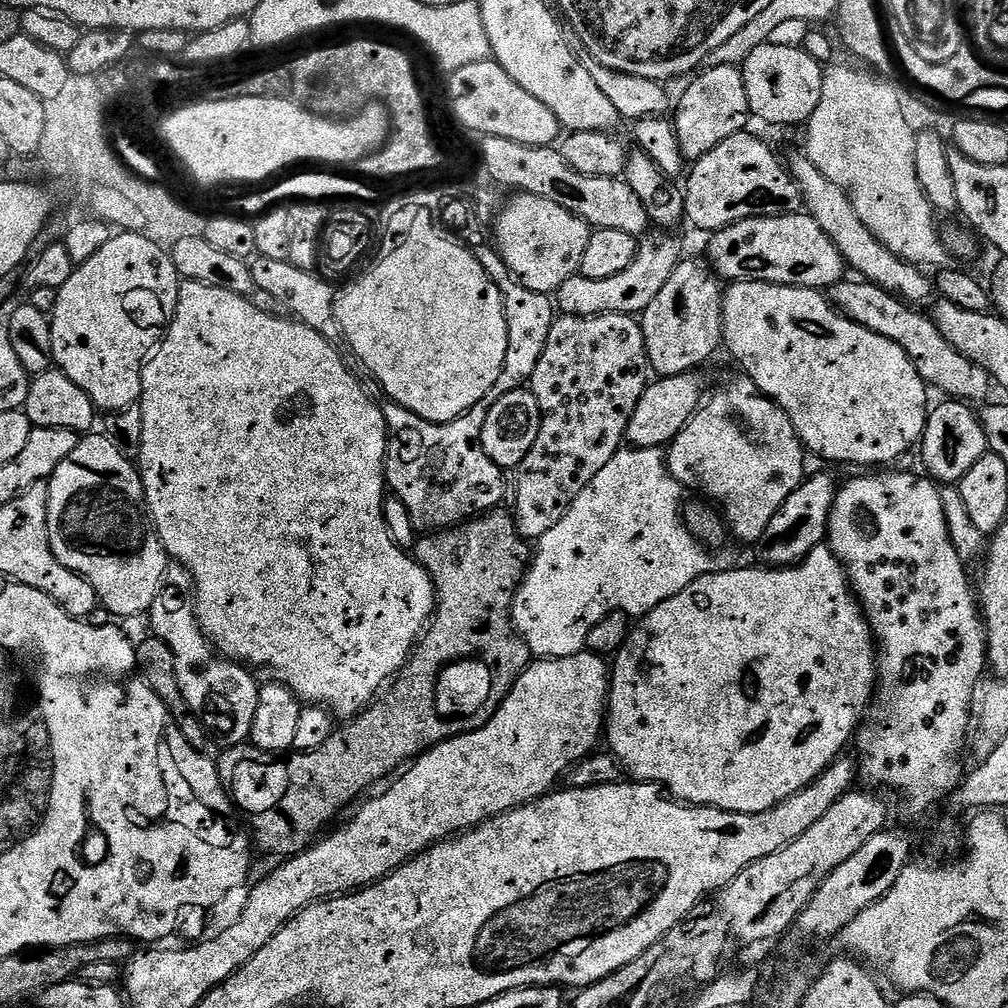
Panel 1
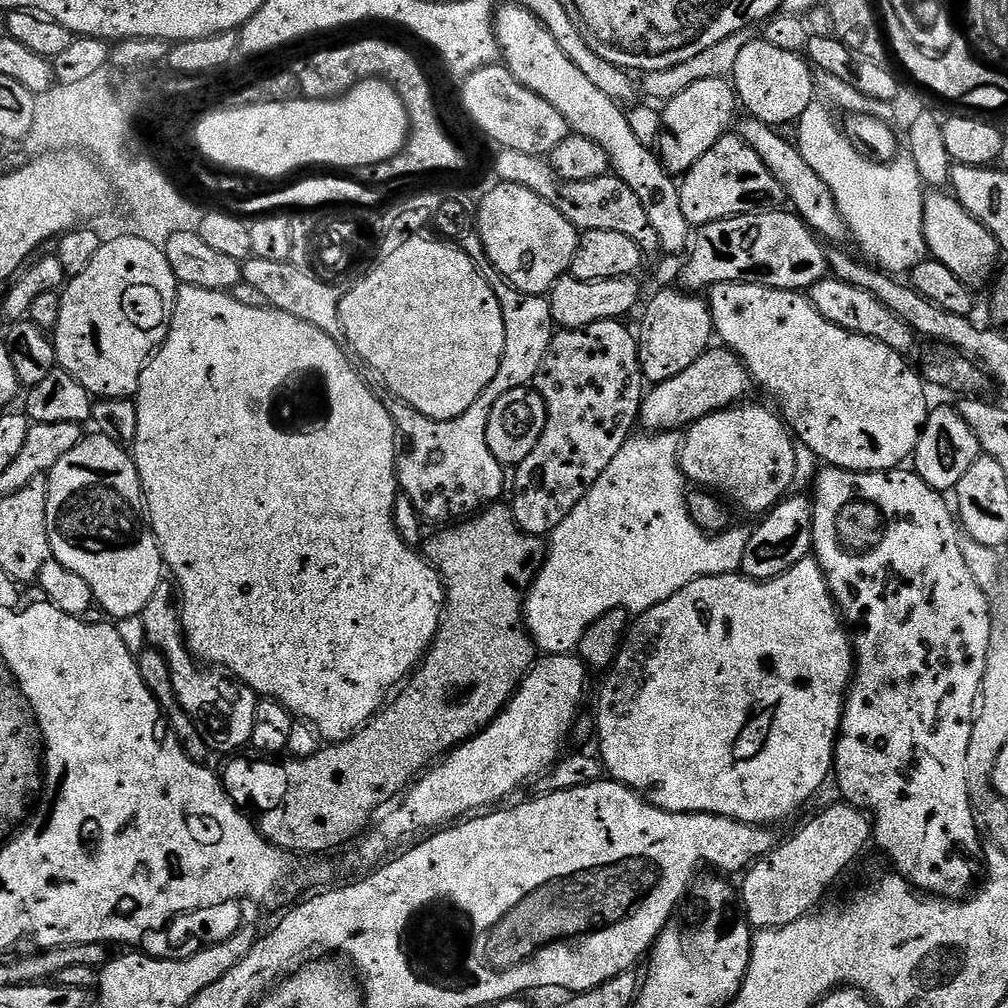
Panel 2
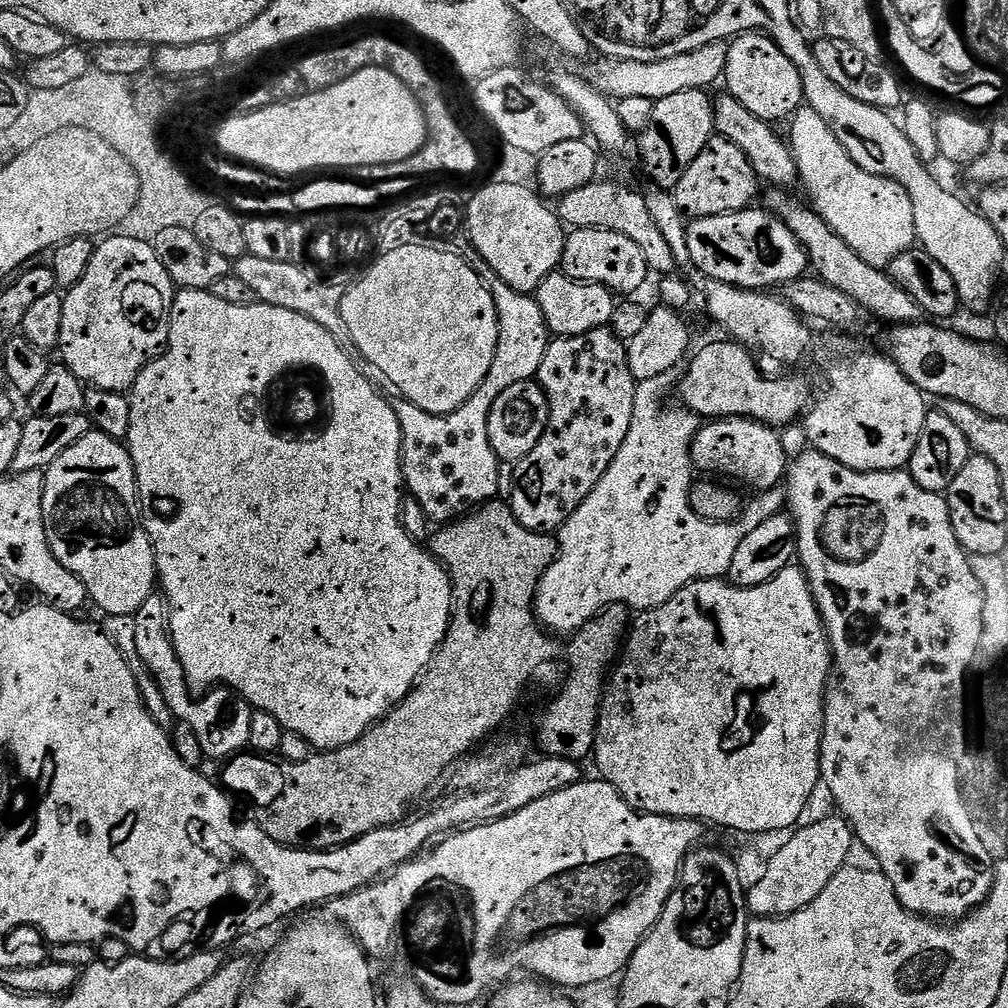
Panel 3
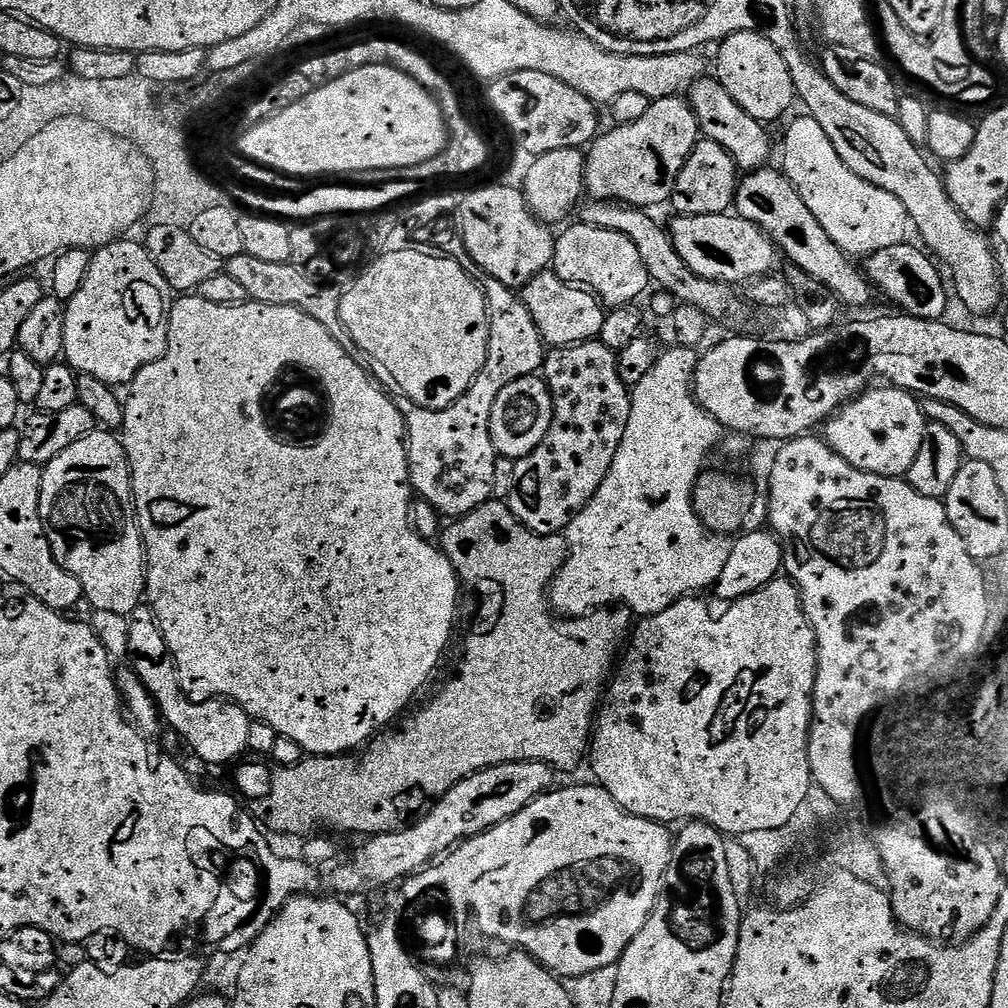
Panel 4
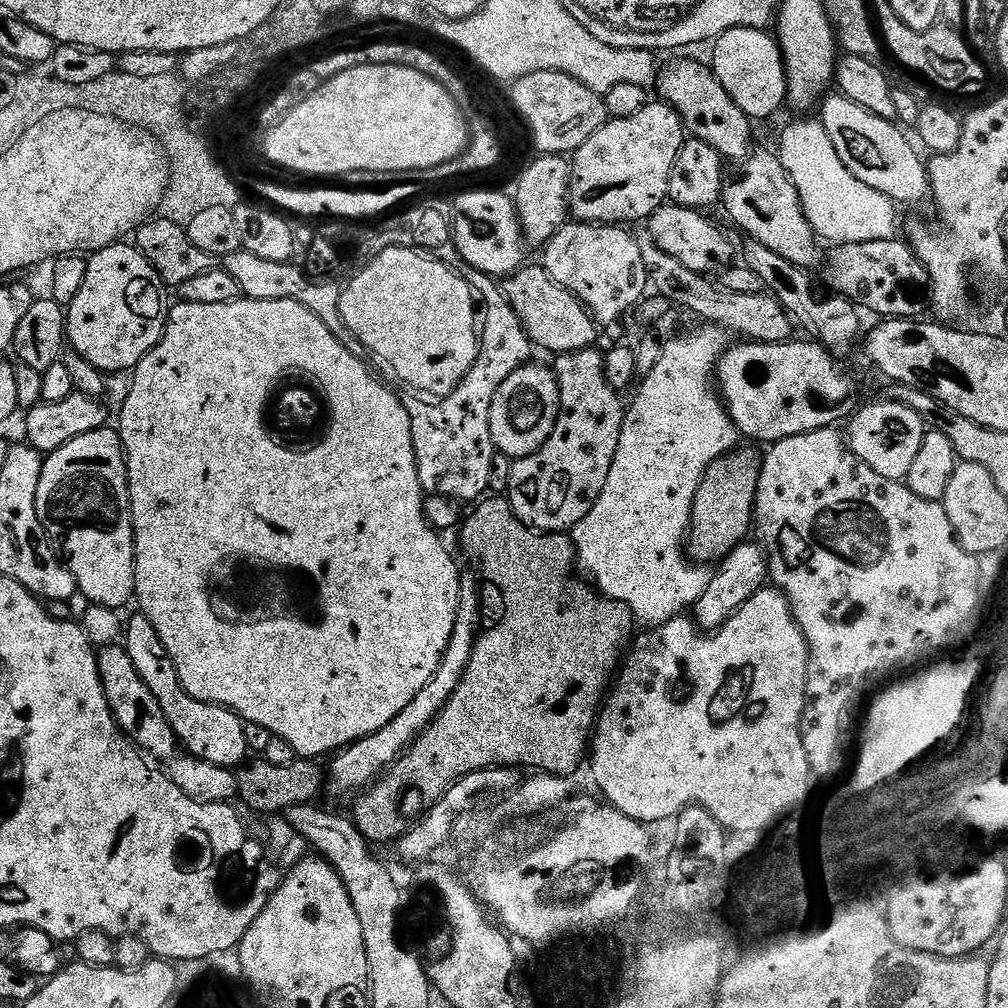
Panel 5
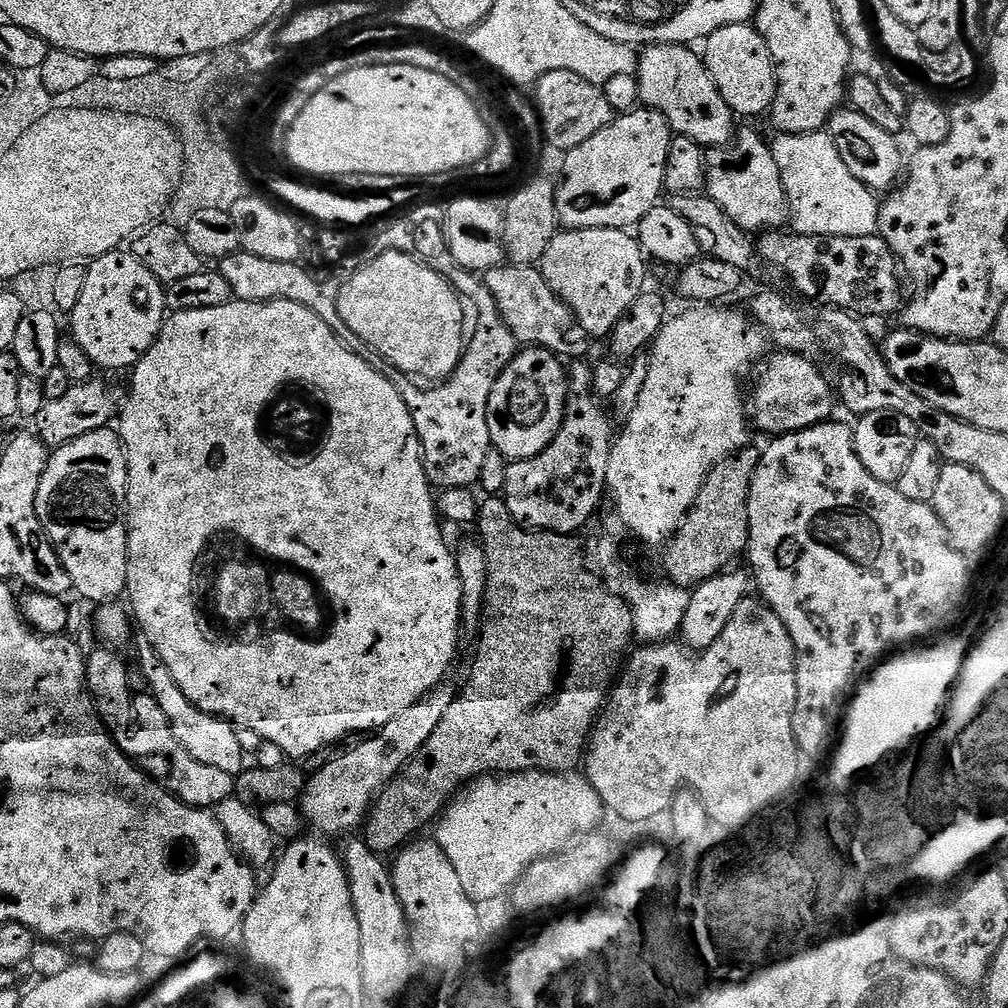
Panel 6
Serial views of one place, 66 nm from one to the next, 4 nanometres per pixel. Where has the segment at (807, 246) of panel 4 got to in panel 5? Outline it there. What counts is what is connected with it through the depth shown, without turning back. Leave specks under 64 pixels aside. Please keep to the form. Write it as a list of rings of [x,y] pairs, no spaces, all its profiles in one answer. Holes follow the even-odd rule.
[[[756,150],[737,168],[740,169],[736,177],[725,183],[722,197],[722,208],[728,211],[729,218],[745,232],[747,239],[762,242],[762,246],[774,250],[774,254],[786,258],[786,262],[794,262],[794,266],[815,269],[820,260],[816,249],[818,237],[802,210],[798,190],[790,174],[786,174],[786,166],[782,166],[779,155],[775,151]]]

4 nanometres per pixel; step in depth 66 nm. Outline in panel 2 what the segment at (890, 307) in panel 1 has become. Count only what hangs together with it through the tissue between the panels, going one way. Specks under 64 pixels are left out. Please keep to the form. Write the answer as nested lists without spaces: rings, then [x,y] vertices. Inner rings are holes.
[[[829,274],[814,282],[814,286],[806,290],[806,295],[818,310],[818,314],[826,318],[826,322],[834,326],[842,326],[842,330],[850,330],[866,338],[874,338],[890,346],[890,350],[901,354],[909,354],[908,352],[916,348],[918,337],[912,327],[902,318],[898,318],[898,314],[894,314],[890,306],[886,306],[877,296],[870,294],[870,290],[862,290],[862,286],[842,282],[835,274]]]

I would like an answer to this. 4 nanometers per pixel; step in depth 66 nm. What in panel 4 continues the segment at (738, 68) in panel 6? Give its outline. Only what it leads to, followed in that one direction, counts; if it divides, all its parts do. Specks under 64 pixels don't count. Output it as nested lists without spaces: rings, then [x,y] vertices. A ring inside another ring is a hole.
[[[735,32],[719,41],[720,53],[716,56],[715,79],[726,86],[726,94],[750,114],[750,118],[761,122],[780,120],[797,103],[798,97],[794,78],[790,74],[790,66],[786,66],[786,58],[760,32]]]

